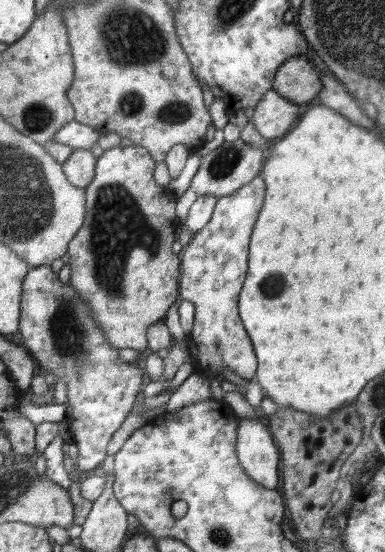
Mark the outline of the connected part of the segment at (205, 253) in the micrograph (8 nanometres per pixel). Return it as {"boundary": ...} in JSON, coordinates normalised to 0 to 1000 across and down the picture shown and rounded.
{"boundary":[[[670,317],[608,351],[569,359],[548,397],[473,457],[465,540],[506,554],[506,582],[488,603],[501,632],[499,672],[540,685],[577,679],[582,667],[639,688],[665,681],[665,639],[621,571],[621,533],[644,486],[649,424],[683,371],[686,337],[686,324]]]}

